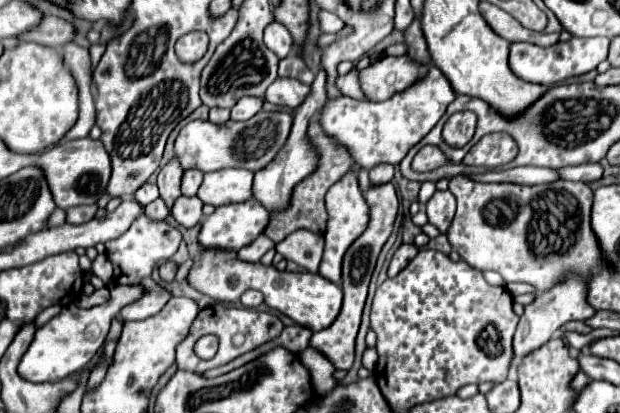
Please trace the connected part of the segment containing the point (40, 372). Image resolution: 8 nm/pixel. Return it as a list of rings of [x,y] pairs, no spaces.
[[[112,283],[112,297],[108,303],[98,305],[98,307],[90,307],[90,309],[80,309],[76,305],[64,307],[60,311],[60,315],[56,315],[54,319],[50,319],[44,327],[40,327],[36,331],[28,351],[24,353],[24,357],[18,365],[18,373],[26,381],[44,383],[44,381],[64,379],[64,377],[84,369],[90,363],[90,359],[96,355],[96,351],[102,347],[102,343],[106,341],[114,315],[118,315],[126,303],[132,303],[140,295],[142,295],[140,285],[122,287],[122,285]]]

